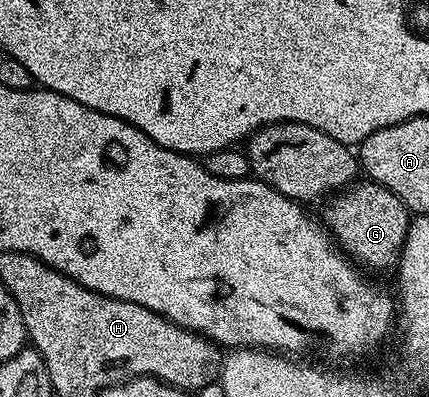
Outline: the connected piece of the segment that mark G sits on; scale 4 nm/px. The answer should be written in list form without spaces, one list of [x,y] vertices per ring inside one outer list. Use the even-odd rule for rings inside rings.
[[[373,182],[355,183],[329,197],[324,223],[339,248],[359,265],[370,268],[394,268],[402,256],[402,247],[410,229],[412,213],[392,190]]]

